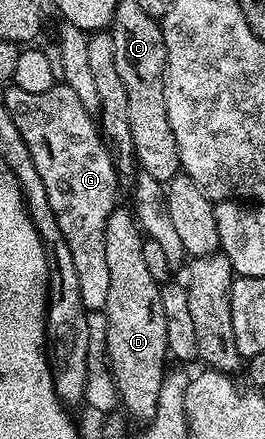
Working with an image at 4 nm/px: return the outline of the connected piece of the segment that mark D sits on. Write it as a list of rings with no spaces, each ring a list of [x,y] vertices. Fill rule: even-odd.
[[[123,205],[113,207],[106,221],[106,262],[110,273],[110,290],[102,312],[108,323],[104,352],[108,357],[108,368],[112,371],[112,380],[123,410],[133,420],[150,421],[158,409],[158,397],[166,374],[164,362],[169,362],[170,356],[166,341],[166,313],[162,313],[161,284],[156,283],[154,277],[150,277],[148,272],[146,260],[142,254],[144,241],[145,236],[141,232],[140,224],[136,222],[135,214],[129,208],[127,211]]]

